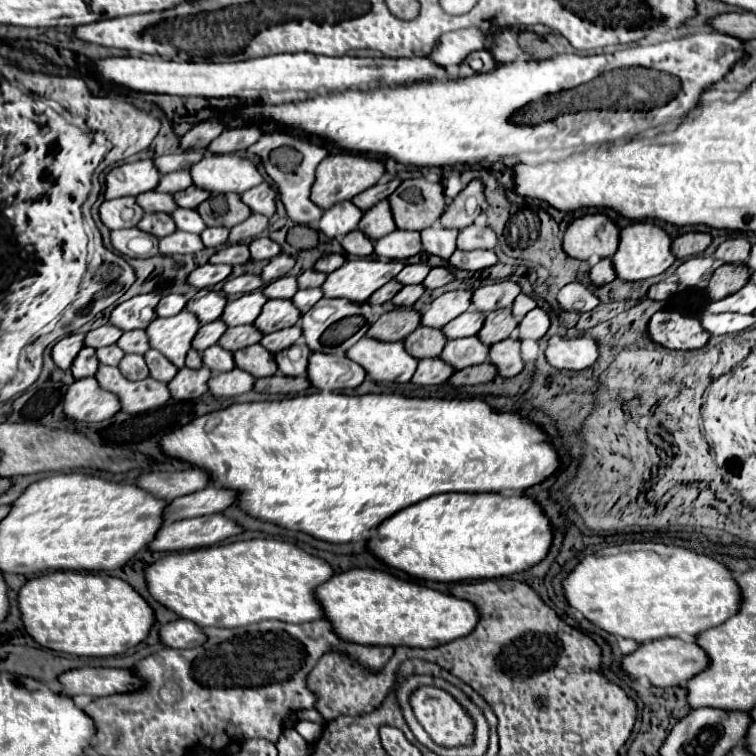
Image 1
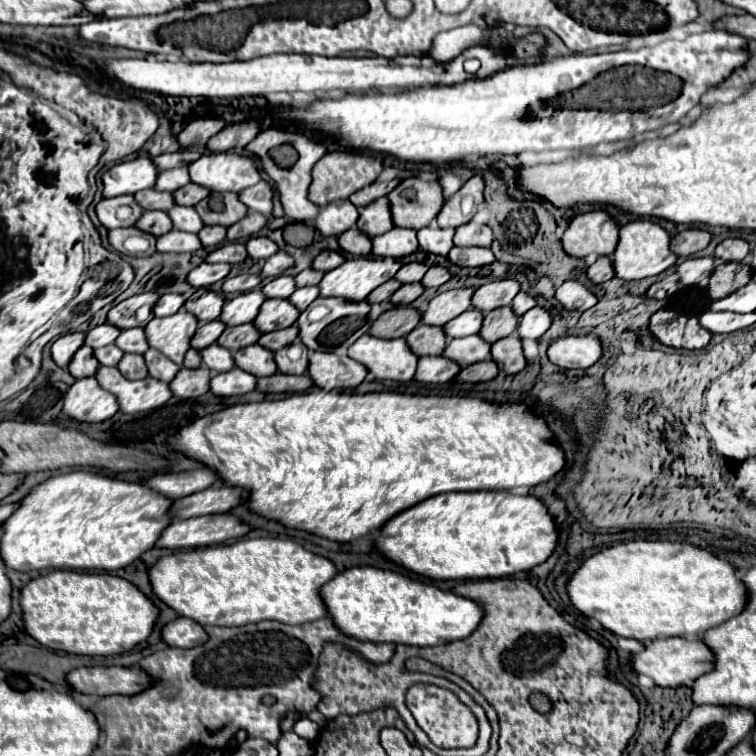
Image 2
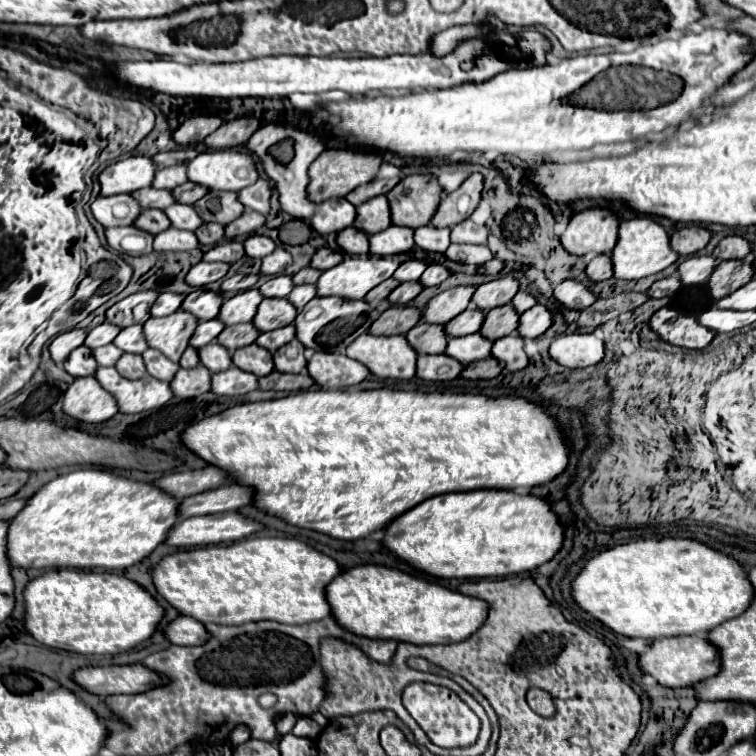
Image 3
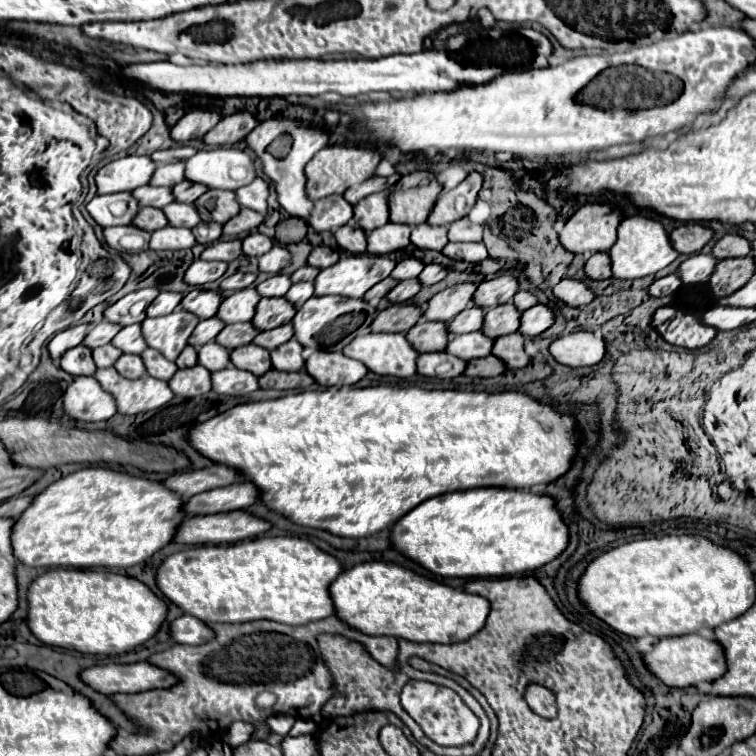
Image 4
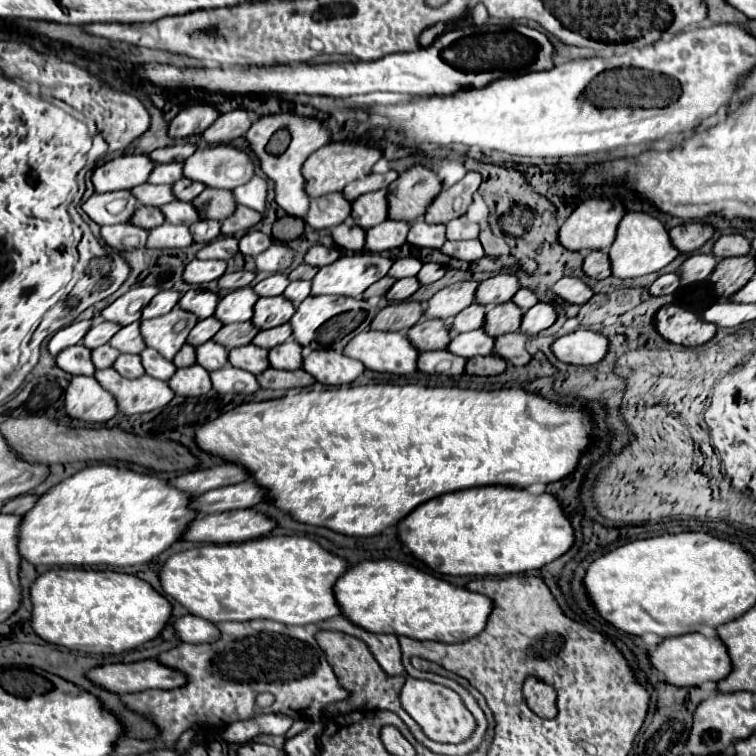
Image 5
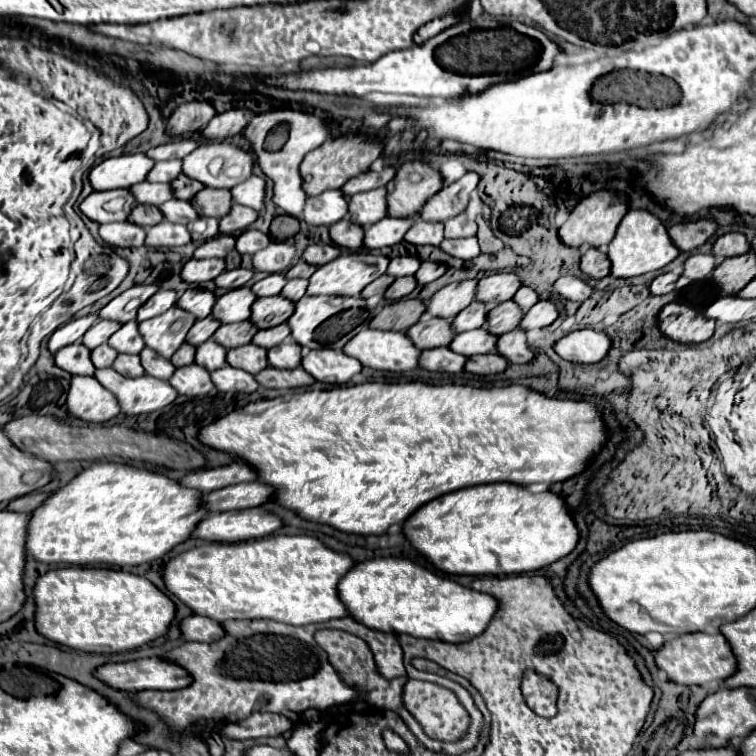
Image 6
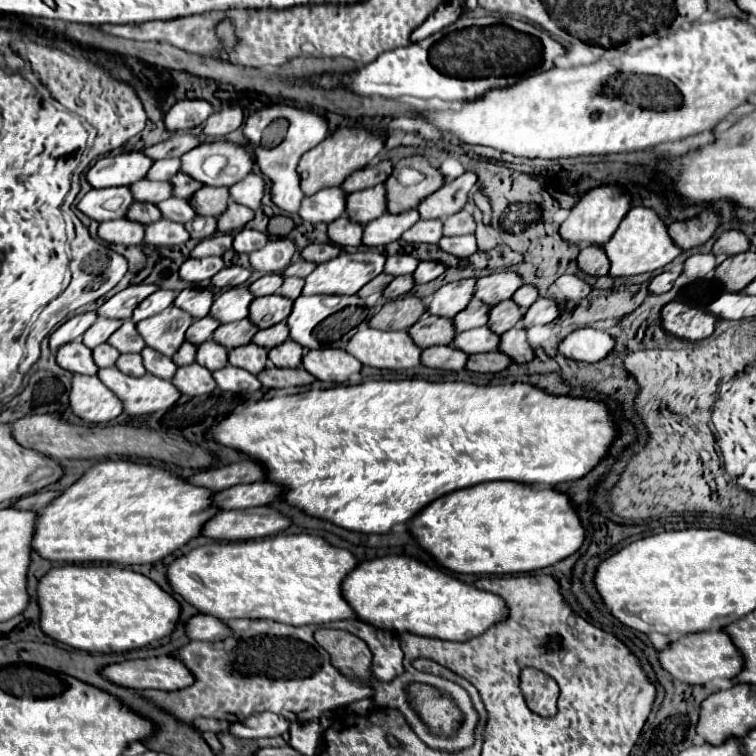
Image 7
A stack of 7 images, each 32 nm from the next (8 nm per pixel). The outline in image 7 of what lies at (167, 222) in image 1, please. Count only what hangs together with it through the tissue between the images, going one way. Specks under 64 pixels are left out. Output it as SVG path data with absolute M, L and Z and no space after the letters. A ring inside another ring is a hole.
M134 202L134 204L130 204L126 216L140 224L148 224L148 222L154 222L160 218L160 210L150 202Z

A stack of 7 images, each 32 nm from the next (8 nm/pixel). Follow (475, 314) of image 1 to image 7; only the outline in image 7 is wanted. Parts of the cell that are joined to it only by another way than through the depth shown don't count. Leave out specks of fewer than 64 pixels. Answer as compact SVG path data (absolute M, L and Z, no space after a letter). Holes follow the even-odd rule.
M472 298L470 304L458 314L458 318L454 316L454 324L458 322L458 326L456 326L458 332L484 326L484 324L488 324L488 312L490 312L490 306L488 304Z

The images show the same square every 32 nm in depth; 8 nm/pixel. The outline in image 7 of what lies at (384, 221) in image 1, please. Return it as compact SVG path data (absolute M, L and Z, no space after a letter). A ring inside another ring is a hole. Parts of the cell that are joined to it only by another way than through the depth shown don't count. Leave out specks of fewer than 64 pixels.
M376 184L376 186L348 194L346 198L348 218L360 224L366 224L368 220L374 220L376 216L382 216L386 212L384 194L386 194L384 184Z

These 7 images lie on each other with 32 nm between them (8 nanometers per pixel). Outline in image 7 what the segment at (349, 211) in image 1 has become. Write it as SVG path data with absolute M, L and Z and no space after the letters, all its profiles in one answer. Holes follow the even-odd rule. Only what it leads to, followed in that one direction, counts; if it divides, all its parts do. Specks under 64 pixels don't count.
M340 186L322 188L320 192L302 198L298 216L310 224L318 224L318 222L328 224L336 220L340 214L344 214L344 200L346 200L346 192Z

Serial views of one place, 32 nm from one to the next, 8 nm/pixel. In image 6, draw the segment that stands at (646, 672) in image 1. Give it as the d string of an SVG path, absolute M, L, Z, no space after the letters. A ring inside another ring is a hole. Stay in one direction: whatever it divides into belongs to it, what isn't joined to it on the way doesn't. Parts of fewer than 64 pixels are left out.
M696 632L696 634L684 634L674 640L668 640L656 652L656 664L660 670L668 672L672 682L686 684L686 686L692 686L692 684L702 686L712 680L726 680L732 674L736 674L736 670L738 670L738 662L732 652L732 646L728 644L726 636L720 632L716 632L716 634Z

